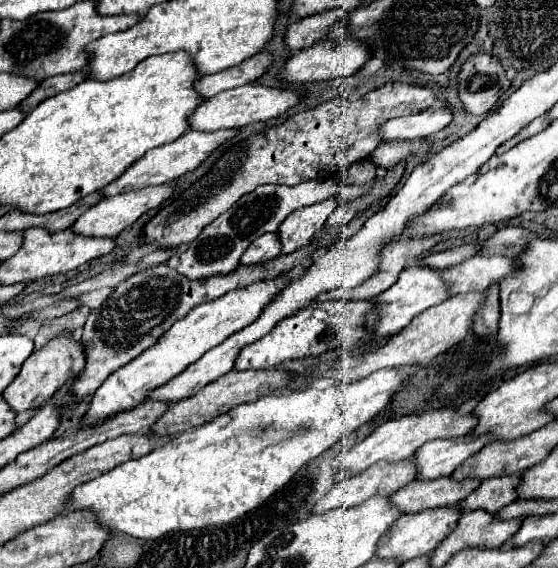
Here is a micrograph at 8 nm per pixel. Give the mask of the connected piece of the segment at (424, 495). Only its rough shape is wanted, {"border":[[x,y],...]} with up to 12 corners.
{"border":[[479,479],[413,481],[389,501],[401,513],[457,505]]}

